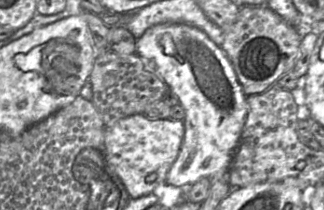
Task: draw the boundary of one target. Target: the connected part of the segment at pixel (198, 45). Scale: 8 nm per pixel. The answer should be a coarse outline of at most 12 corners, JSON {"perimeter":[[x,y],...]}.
{"perimeter":[[157,24],[136,53],[177,95],[165,183],[225,176],[246,95],[202,30]]}

